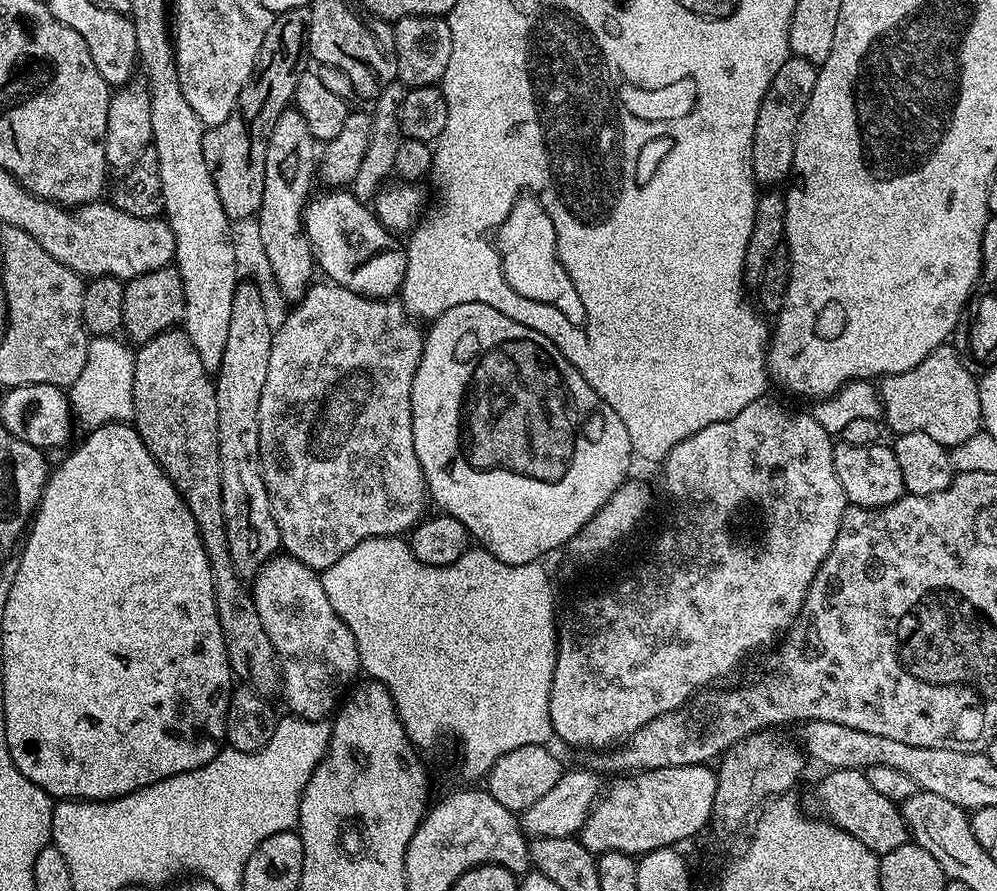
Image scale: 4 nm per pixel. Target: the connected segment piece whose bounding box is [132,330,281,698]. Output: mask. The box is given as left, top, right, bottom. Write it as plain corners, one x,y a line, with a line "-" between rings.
183,330
163,332
135,349
132,401
137,434
142,438
146,450
150,450
158,466
170,478
170,482
186,502
194,518
194,526
198,526
198,534
202,538
202,546
210,562
210,574
214,582
214,606
218,610
218,622
222,626
222,638
226,642
226,654
232,675
237,681
253,688
259,696
272,698
272,695
277,695
281,691
281,672
275,648
271,645
265,627
262,626
255,599
245,577
238,575
234,570
234,562
230,558
230,546
226,542
226,520
222,514
222,466
218,454
216,386
213,377
203,368
198,352

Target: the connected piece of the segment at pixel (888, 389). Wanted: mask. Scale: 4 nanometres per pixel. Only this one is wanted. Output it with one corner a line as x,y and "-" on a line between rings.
945,342
925,360
918,362
918,366
902,374
883,377
879,381
878,391
880,401
884,403
883,423
887,427
889,424
893,433
904,435
921,431
951,450
981,431
980,386
977,377
973,369
961,360
959,351
951,343

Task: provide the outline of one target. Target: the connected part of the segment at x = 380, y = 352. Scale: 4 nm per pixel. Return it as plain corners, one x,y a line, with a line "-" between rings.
313,283
308,292
295,305
296,308
281,322
272,334
270,362
266,370
266,386
262,386
262,402
258,402
260,423
260,465
262,478
270,498
270,510
280,531
280,543
287,555
315,570
334,566
346,550
358,546
366,538
400,536
420,523
424,512
424,500
429,499
428,485
424,482
418,454
414,454
414,426
412,425
412,383
422,358
425,333
421,325
409,316
399,299
363,296
341,284

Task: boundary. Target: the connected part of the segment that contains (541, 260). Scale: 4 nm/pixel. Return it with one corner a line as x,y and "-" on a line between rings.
523,195
517,200
494,236
496,249
500,251
500,265
504,268
508,287
522,294
522,298
552,304
554,310
562,310
562,315
571,324
583,325
588,315
582,306
582,298
578,298
578,290
574,290
570,274
566,274
563,266
558,266
560,260
554,260
550,248
546,248
546,240
556,238
555,234
546,234
550,232
546,230
546,213
548,209
531,195

